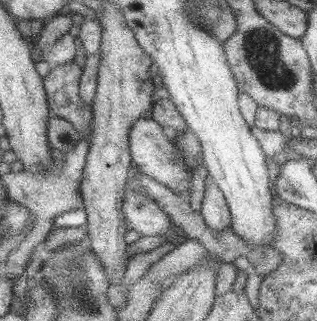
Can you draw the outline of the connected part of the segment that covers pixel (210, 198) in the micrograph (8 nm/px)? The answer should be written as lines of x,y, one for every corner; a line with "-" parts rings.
209,177
205,179
204,197
200,206
204,223
214,232
230,228
230,213
222,192

